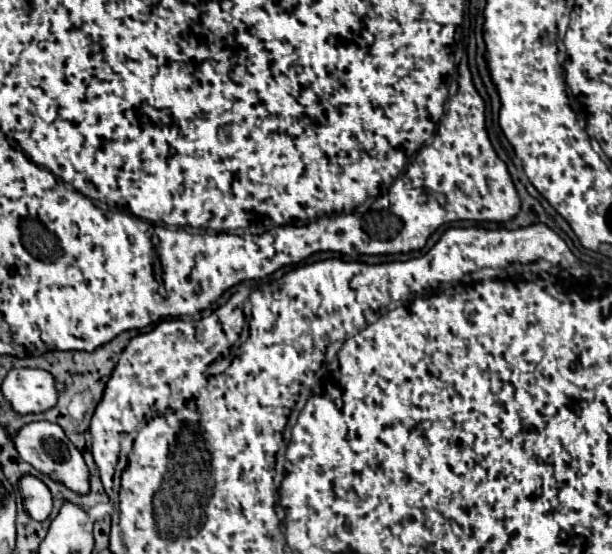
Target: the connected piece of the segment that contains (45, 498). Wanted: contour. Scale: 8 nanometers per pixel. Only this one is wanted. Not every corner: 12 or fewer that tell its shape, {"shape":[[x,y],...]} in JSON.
{"shape":[[36,477],[20,479],[26,513],[46,521],[52,493]]}

